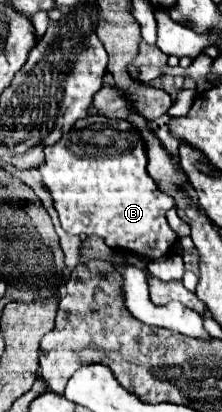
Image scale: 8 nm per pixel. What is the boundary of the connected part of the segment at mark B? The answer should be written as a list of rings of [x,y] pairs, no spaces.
[[[93,115],[81,119],[55,145],[45,147],[45,161],[39,171],[67,233],[99,235],[109,247],[159,259],[177,241],[165,219],[173,199],[159,191],[145,165],[145,145],[137,129],[127,121],[115,123],[113,119]]]

